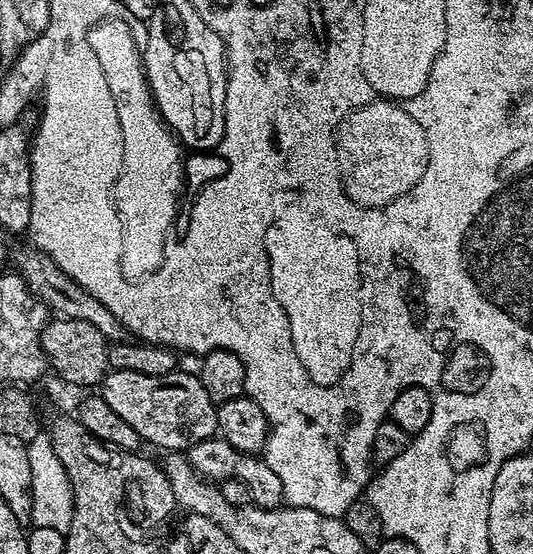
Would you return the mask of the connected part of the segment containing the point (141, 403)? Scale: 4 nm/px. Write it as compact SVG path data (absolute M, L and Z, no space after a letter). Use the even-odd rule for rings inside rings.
M182 369L167 375L146 375L132 371L108 370L101 394L113 413L139 435L144 444L164 447L167 453L183 453L193 445L212 438L219 429L217 404L210 399L198 374Z

